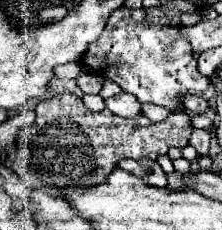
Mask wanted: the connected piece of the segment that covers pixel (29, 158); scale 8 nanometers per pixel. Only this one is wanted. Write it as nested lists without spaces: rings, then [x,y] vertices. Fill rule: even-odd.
[[[56,94],[36,104],[34,124],[20,130],[16,138],[16,158],[48,190],[62,190],[66,186],[86,188],[102,182],[122,159],[156,160],[172,146],[184,148],[192,130],[190,118],[182,110],[174,110],[164,122],[154,124],[144,114],[138,118],[122,118],[110,110],[92,112],[74,94]]]

